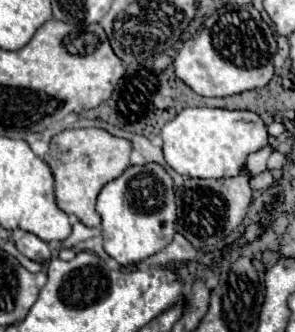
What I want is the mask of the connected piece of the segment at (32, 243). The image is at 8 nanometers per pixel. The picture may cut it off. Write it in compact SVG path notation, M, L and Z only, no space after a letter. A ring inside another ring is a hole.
M24 232L16 240L16 248L20 254L24 254L26 258L30 258L34 262L48 262L50 260L50 246L30 232Z

